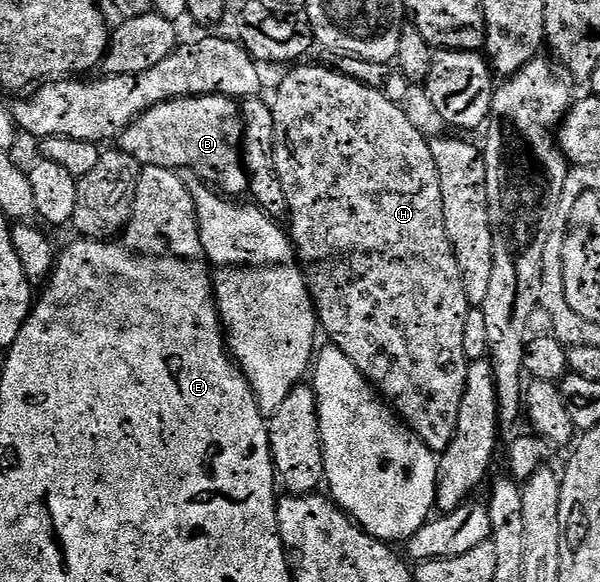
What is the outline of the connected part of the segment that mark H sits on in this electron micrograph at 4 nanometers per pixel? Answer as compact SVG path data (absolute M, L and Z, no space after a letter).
M308 63L297 64L293 68L297 69L281 83L280 90L276 93L276 101L271 102L271 107L276 120L277 134L282 138L282 143L276 147L276 170L288 200L288 217L290 222L292 221L290 240L299 264L306 267L308 292L312 294L319 328L328 332L327 340L337 345L352 360L354 367L358 367L361 375L372 382L400 420L412 432L418 434L428 449L439 455L448 450L454 439L454 431L458 427L458 411L462 407L462 395L466 391L470 364L466 355L466 319L470 306L466 299L464 280L446 231L442 187L432 146L429 138L424 138L416 130L415 123L403 113L405 110L386 99L386 95L342 75L327 64L304 64Z

